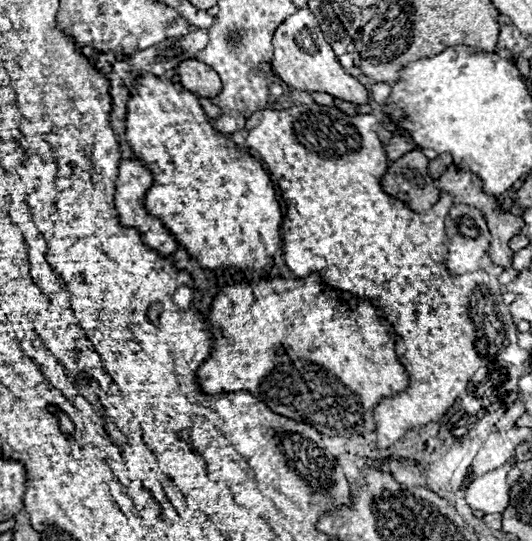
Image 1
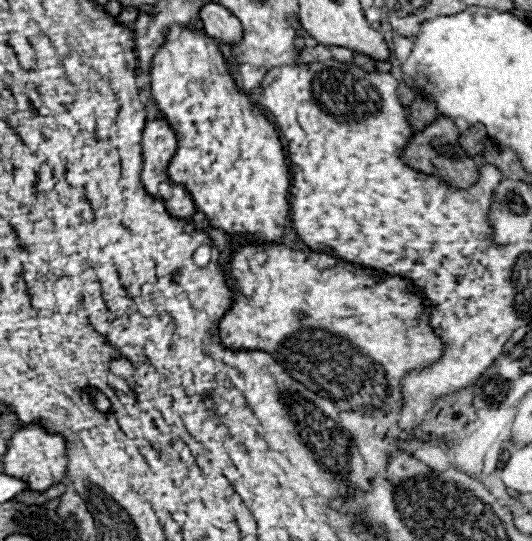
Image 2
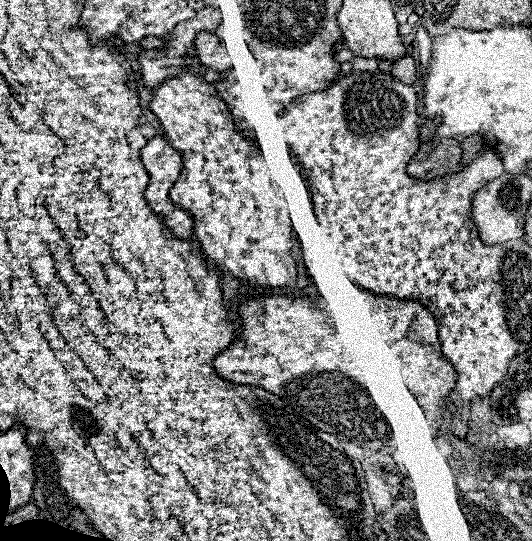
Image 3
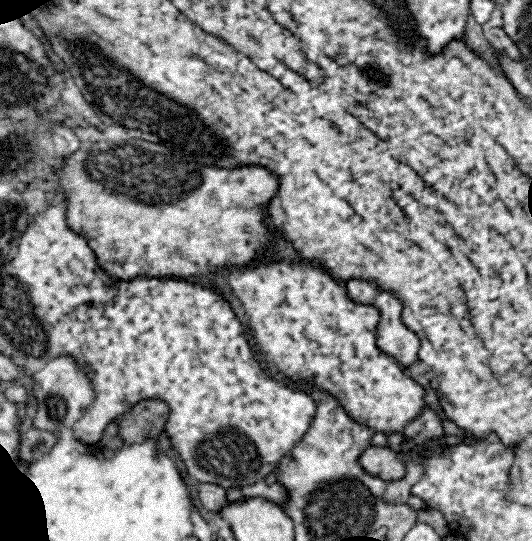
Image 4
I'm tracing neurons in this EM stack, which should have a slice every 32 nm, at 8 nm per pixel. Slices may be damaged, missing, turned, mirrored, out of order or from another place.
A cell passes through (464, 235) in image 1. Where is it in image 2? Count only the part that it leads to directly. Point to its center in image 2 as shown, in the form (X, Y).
(514, 213)

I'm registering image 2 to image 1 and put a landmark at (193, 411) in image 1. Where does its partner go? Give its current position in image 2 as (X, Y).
(216, 367)

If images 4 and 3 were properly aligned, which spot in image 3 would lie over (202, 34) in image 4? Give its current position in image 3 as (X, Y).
(240, 509)

